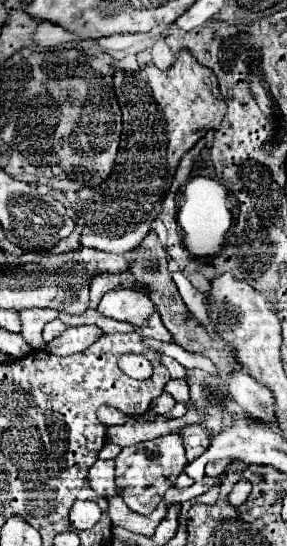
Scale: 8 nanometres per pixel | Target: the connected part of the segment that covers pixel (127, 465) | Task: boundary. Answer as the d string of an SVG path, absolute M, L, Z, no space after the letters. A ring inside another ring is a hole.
M178 432L160 436L156 440L140 442L134 446L122 448L122 452L116 456L116 488L118 496L126 502L126 506L142 516L150 514L158 506L158 502L164 498L166 490L172 488L172 484L182 474L184 466L188 464L184 456L184 444L182 436Z

